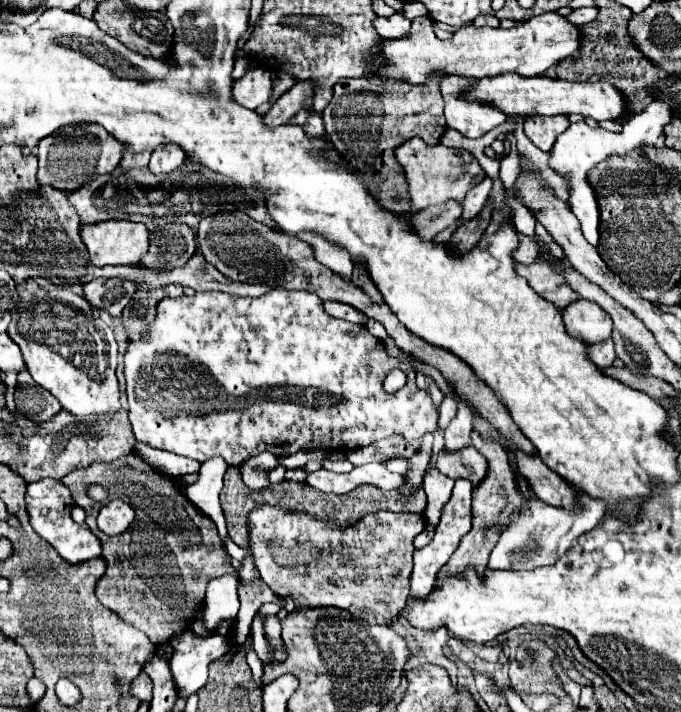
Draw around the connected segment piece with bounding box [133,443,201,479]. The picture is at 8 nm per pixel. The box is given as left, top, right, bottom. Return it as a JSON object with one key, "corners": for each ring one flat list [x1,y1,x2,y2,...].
{"corners":[[135,443,133,451,137,455,141,455,141,459,145,463,149,463,155,471,159,471,171,479,177,479,177,477,189,475,189,473,197,473,201,467,201,463,197,463,193,459,183,459,183,457,171,455,167,451,155,451,153,447,143,447,143,443]]}

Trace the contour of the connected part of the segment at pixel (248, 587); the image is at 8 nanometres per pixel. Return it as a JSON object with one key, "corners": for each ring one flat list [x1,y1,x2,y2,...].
{"corners":[[241,581,237,587,240,609,237,614,237,625,231,636,236,645,243,645,251,630,253,618,262,604,277,603,283,608,283,601,277,594,261,581]]}

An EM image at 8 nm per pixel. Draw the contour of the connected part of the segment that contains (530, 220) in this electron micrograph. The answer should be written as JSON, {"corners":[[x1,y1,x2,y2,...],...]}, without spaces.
{"corners":[[510,196,507,205,509,205,511,211,513,211,515,227,517,227,521,233,525,233,525,235,535,235,535,227,533,227,533,223,537,223,537,221,535,221,535,217,523,207,523,203]]}

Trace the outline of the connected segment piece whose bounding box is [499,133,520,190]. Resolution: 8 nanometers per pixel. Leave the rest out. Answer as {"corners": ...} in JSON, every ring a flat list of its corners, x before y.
{"corners":[[507,133,506,135,507,135,507,139,511,143,510,154,512,154,512,159,510,158,509,160,508,158,506,159,506,157,505,159,503,159,502,164,500,165,499,176,500,179,502,180,505,190,508,190,514,185,517,175,520,172,520,165,519,165,519,156,516,148,516,142,514,141,514,137,511,133]]}

